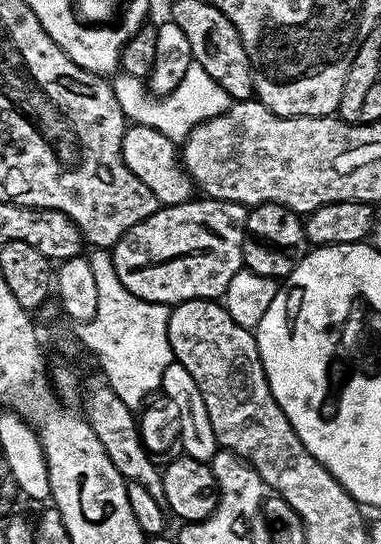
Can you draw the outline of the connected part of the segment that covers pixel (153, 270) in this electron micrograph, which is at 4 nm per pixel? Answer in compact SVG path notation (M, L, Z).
M195 196L190 201L179 203L176 206L163 206L154 210L145 220L133 224L133 228L126 230L121 236L121 240L113 247L113 257L117 279L133 294L143 301L157 302L168 307L178 306L180 302L188 302L194 298L210 298L219 300L224 297L229 288L233 276L241 269L243 264L243 232L247 229L248 207L242 206L239 202L222 202L220 198L208 198L206 196Z

